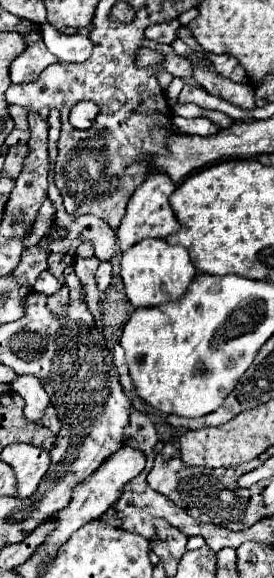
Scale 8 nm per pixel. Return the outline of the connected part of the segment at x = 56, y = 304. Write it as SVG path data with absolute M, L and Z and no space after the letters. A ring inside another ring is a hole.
M62 286L62 290L50 298L48 306L52 312L62 312L62 310L66 310L66 304L68 304L68 290L66 290L66 286Z

